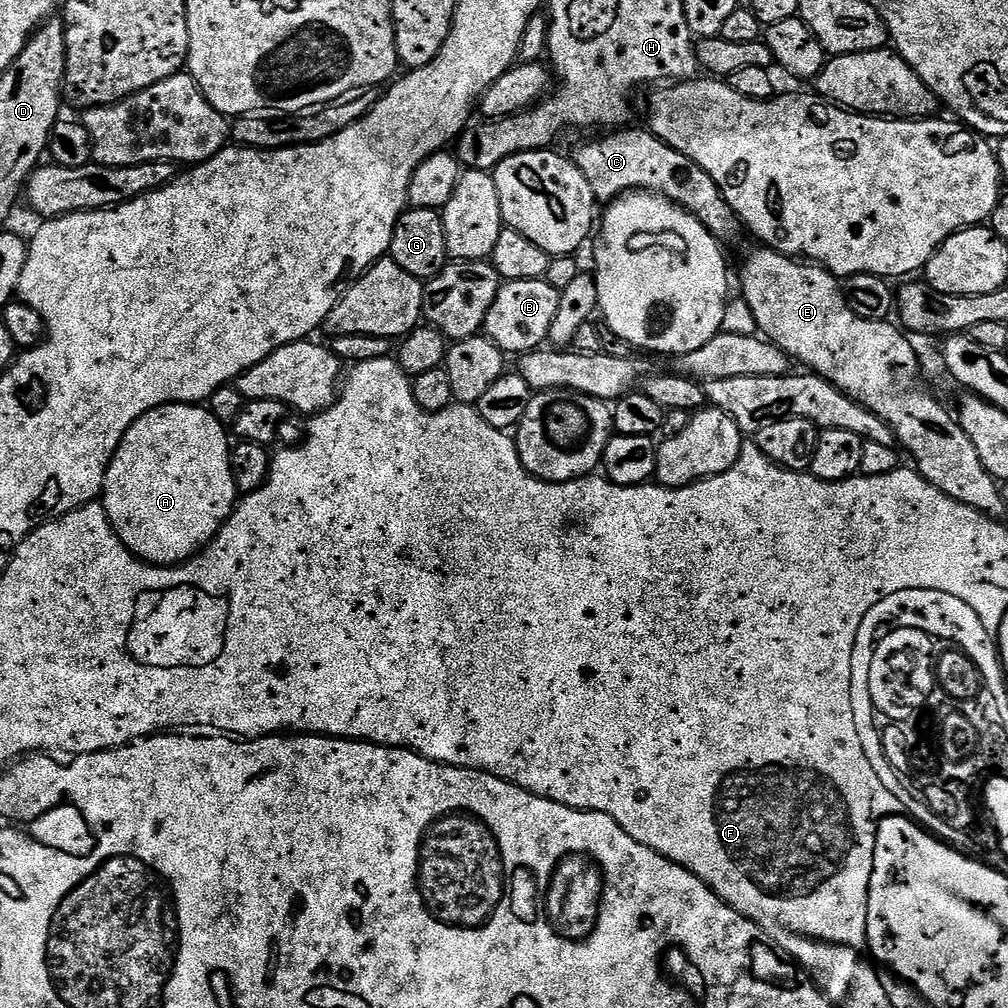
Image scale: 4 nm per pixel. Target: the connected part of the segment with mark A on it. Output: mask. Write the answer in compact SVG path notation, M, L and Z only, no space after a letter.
M167 404L142 414L126 430L104 479L102 503L118 538L147 564L171 566L204 551L238 503L225 425L199 404Z

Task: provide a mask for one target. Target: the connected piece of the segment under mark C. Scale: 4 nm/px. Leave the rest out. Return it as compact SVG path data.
M632 127L597 135L600 136L597 140L582 145L574 153L575 162L582 174L586 174L586 182L590 182L590 190L594 190L597 201L611 202L617 196L633 190L656 192L683 206L721 242L727 241L727 236L734 235L736 231L741 231L742 225L736 217L736 211L725 202L720 195L720 187L714 178L710 178L710 174L706 174L706 170L659 140L651 130L639 132Z

